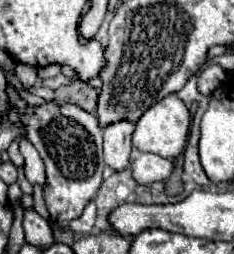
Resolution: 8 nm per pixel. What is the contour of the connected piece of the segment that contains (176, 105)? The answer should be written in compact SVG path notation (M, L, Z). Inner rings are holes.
M170 94L164 100L160 100L154 106L150 106L140 116L140 120L136 122L136 130L132 134L132 146L138 148L140 152L152 152L152 154L164 156L168 160L174 160L186 146L188 126L190 126L188 108L184 106L184 102L176 94Z

